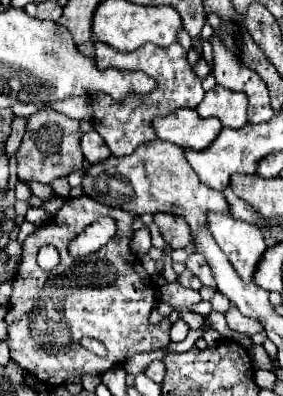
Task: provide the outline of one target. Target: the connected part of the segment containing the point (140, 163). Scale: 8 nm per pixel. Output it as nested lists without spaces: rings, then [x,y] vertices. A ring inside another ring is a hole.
[[[154,140],[154,144],[144,144],[138,152],[130,156],[110,156],[104,162],[92,164],[86,170],[82,180],[84,194],[112,208],[120,208],[134,216],[156,214],[156,212],[172,212],[184,216],[192,230],[208,226],[208,212],[230,214],[228,200],[222,192],[206,188],[197,174],[190,168],[184,148],[178,148],[170,142]]]

